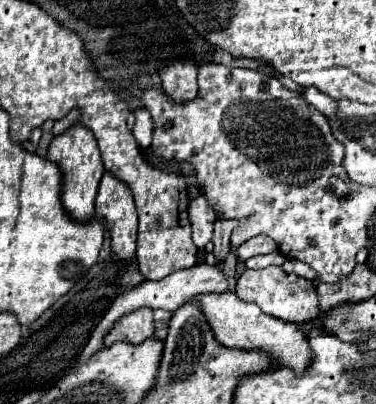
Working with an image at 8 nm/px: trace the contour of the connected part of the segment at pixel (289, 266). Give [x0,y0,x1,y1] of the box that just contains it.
[282,258,317,280]

